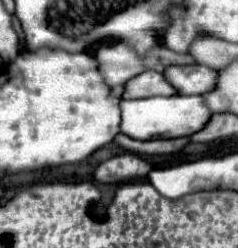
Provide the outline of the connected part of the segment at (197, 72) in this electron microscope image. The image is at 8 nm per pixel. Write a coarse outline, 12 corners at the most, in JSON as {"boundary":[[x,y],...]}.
{"boundary":[[201,64],[169,66],[179,94],[215,90],[219,72]]}

